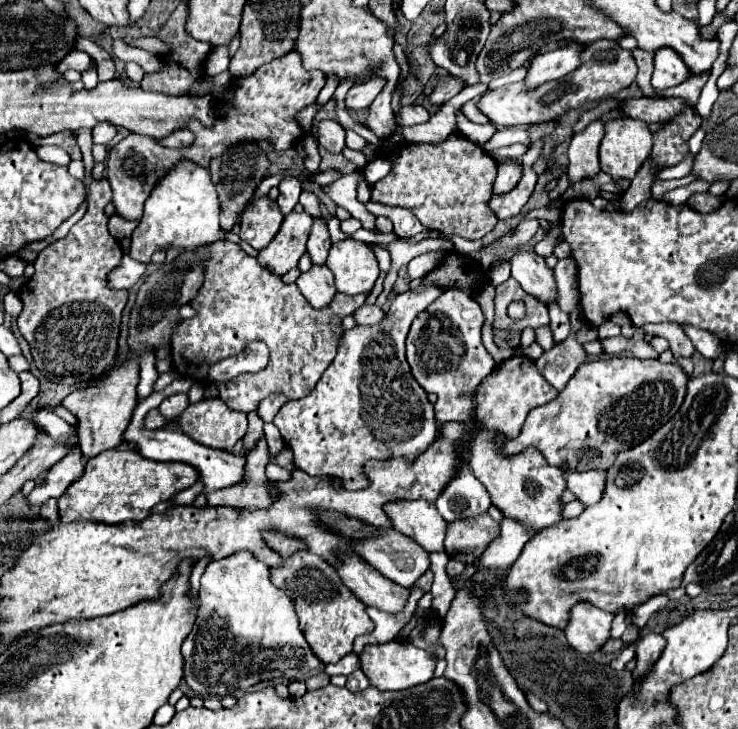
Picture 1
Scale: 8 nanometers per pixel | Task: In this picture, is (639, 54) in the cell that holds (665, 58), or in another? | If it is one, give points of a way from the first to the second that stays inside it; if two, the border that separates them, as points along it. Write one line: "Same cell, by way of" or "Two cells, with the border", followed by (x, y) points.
Two cells, with the border (654, 53), (654, 72), (651, 78), (651, 84), (656, 91)

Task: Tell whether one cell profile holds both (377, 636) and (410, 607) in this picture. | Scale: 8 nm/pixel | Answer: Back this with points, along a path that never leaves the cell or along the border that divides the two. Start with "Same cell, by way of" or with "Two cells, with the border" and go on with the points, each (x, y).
Same cell, by way of (388, 627)

